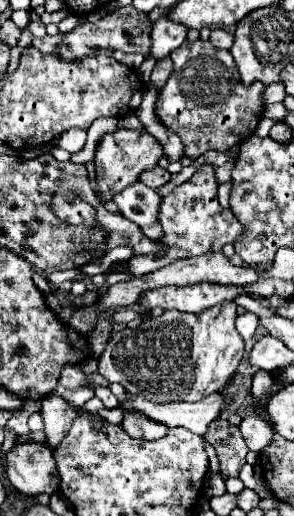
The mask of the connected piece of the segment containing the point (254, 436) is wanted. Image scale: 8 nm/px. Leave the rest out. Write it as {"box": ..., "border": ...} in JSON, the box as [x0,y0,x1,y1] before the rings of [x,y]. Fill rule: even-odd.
{"box":[240,414,272,452],"border":[[[248,414],[242,424],[240,432],[244,442],[248,444],[248,450],[252,452],[262,452],[270,442],[272,442],[272,428],[266,420],[262,420],[258,414]]]}

